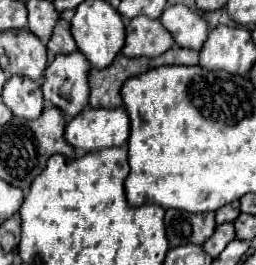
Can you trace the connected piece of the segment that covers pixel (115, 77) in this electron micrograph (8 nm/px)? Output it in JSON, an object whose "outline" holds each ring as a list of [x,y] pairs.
{"outline":[[[118,54],[118,58],[106,70],[90,70],[88,84],[90,84],[90,106],[92,108],[120,108],[120,88],[122,82],[130,76],[142,74],[150,68],[148,58],[126,58]]]}

